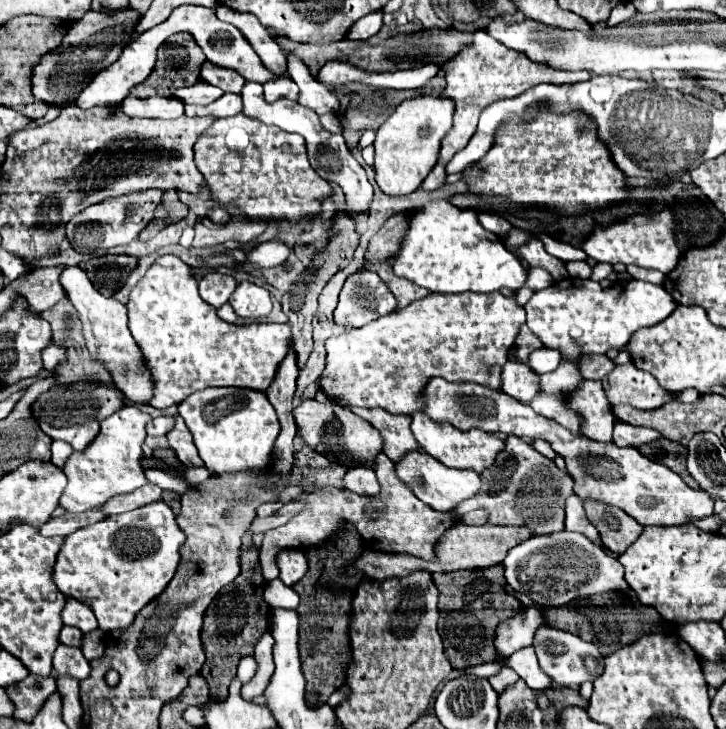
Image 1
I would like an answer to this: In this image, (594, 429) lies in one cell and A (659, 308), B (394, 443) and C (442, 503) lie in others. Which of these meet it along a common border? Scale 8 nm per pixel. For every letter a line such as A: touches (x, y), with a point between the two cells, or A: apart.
A: touches (578, 410)
B: apart
C: apart

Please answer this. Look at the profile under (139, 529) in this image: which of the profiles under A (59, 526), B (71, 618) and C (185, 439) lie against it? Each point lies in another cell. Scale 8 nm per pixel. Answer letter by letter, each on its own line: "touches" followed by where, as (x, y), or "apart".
A: touches (85, 526)
B: touches (87, 605)
C: apart

